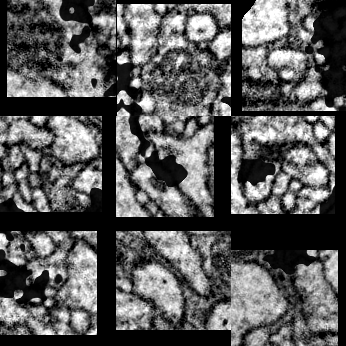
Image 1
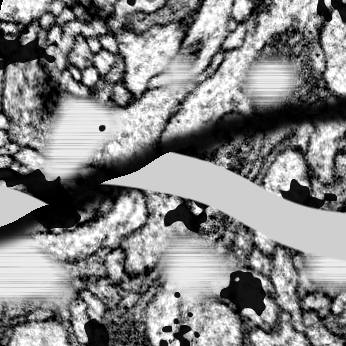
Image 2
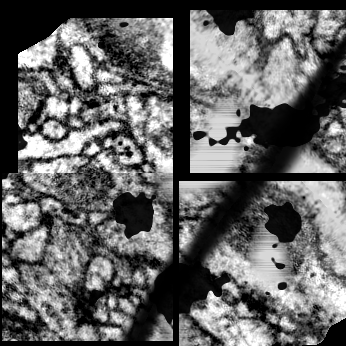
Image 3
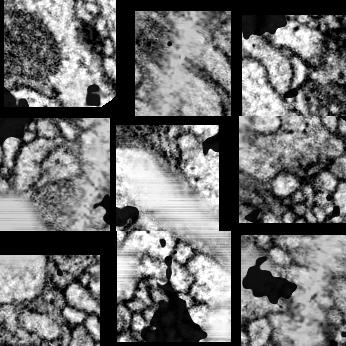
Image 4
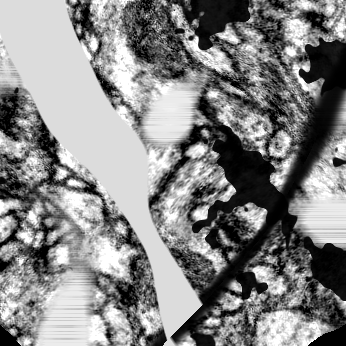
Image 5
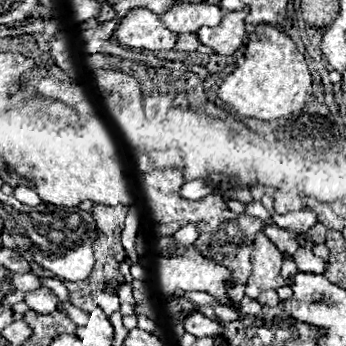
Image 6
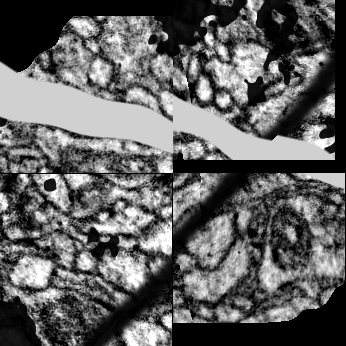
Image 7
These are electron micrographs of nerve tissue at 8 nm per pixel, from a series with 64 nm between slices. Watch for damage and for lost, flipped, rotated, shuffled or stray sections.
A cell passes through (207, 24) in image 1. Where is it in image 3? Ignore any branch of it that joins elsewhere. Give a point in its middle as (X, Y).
(23, 215)

